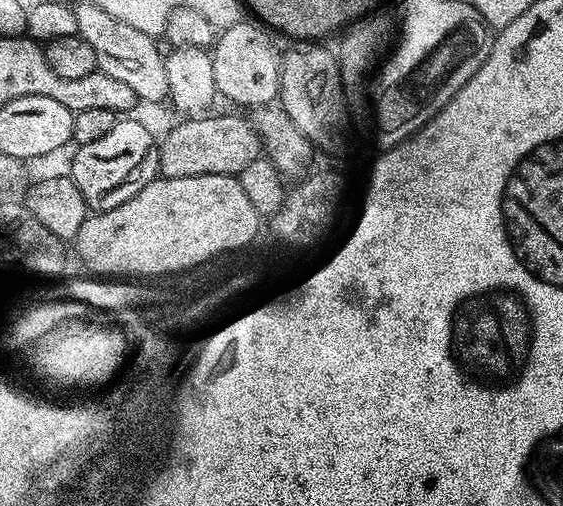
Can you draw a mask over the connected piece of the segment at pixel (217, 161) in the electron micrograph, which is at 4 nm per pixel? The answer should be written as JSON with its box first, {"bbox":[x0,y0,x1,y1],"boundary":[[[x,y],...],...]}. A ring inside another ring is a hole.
{"bbox":[157,113,261,179],"boundary":[[[208,113],[203,118],[184,118],[168,133],[164,139],[160,138],[157,143],[157,171],[164,179],[169,177],[197,177],[198,175],[233,175],[238,176],[261,155],[259,135],[254,126],[247,123],[239,115],[215,115]]]}

